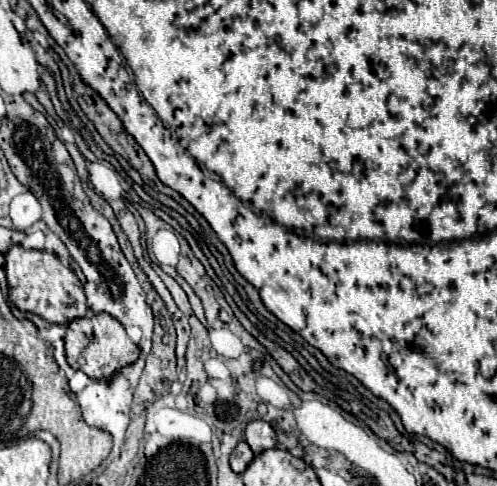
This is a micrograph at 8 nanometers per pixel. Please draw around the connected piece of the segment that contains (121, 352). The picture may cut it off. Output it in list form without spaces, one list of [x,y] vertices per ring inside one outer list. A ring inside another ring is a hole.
[[[108,316],[108,328],[102,328],[100,322],[92,322],[90,318],[78,318],[68,324],[66,332],[66,358],[74,370],[86,372],[90,378],[108,378],[118,368],[134,362],[138,358],[138,346],[128,338],[126,330],[120,328],[118,320]]]

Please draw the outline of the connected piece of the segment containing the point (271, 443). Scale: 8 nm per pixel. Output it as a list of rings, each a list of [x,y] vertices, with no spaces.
[[[254,420],[246,426],[246,442],[254,454],[262,454],[276,446],[276,434],[268,422]]]

